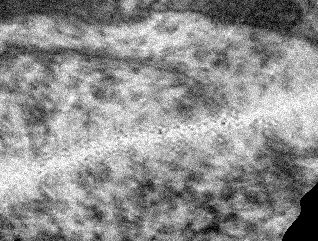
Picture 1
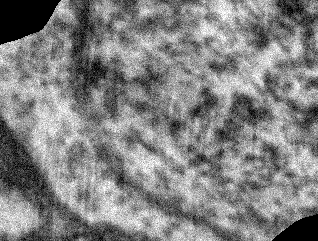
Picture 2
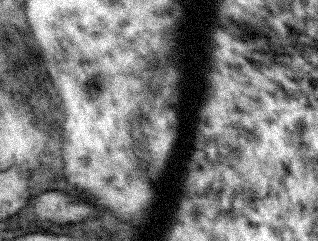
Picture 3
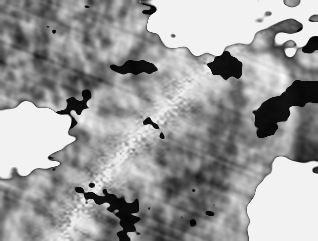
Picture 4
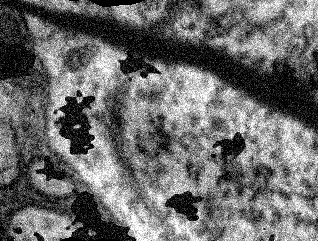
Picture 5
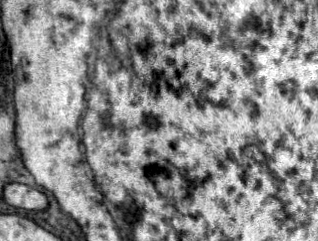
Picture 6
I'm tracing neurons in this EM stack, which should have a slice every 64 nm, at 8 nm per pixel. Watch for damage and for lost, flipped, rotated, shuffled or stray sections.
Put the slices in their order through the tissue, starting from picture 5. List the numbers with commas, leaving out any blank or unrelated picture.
5, 3, 1, 2, 4, 6

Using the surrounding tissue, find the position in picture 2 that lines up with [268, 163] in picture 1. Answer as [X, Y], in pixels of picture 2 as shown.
[97, 34]

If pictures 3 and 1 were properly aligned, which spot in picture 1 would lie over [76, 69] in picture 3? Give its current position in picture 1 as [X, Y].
[240, 52]

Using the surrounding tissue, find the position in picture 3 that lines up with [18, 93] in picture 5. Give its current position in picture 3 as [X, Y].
[36, 136]

